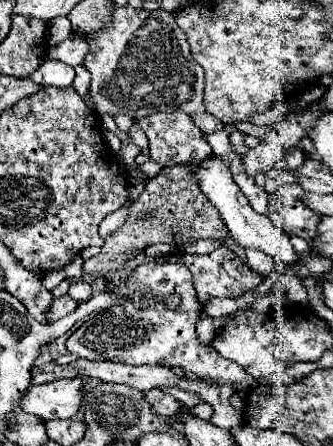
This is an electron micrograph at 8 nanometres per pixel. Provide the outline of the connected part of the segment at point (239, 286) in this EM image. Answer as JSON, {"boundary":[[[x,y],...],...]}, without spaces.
{"boundary":[[[225,246],[213,250],[211,254],[205,254],[205,256],[179,254],[179,256],[169,256],[167,260],[183,262],[189,268],[189,272],[193,272],[193,286],[197,290],[197,300],[201,304],[205,304],[211,296],[219,296],[219,298],[239,298],[243,292],[247,292],[251,288],[257,288],[263,282],[261,274],[253,272],[239,256],[235,256]]]}

